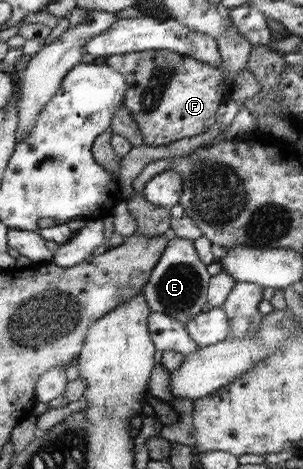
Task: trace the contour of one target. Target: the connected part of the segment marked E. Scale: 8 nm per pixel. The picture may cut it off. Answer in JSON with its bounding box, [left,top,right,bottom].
[143,232,210,324]

